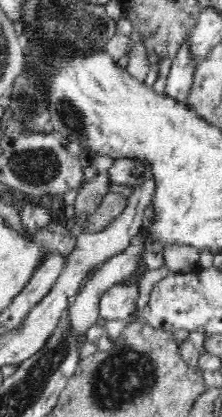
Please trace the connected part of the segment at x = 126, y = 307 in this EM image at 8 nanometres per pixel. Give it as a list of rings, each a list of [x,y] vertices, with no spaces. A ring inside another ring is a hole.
[[[131,281],[110,288],[99,305],[99,315],[107,322],[127,322],[137,310],[139,284]]]

